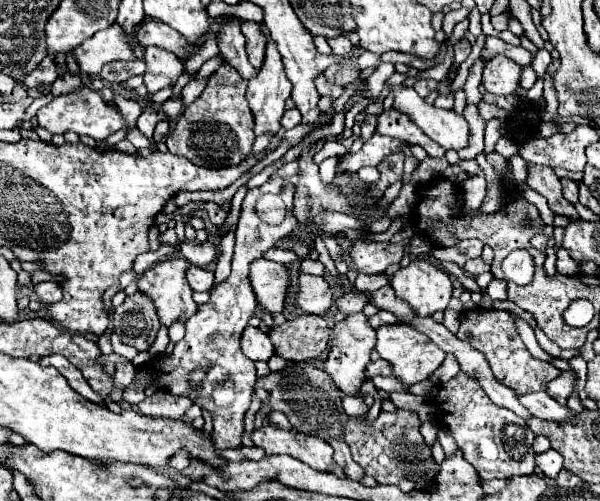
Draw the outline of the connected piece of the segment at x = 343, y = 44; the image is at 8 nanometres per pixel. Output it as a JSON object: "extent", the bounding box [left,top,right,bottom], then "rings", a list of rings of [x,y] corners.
{"extent":[329,36,353,56],"rings":[[[345,36],[329,40],[329,46],[333,48],[333,54],[337,54],[337,56],[343,56],[343,54],[347,54],[347,52],[353,48],[351,40],[349,40],[349,38],[345,38]]]}

